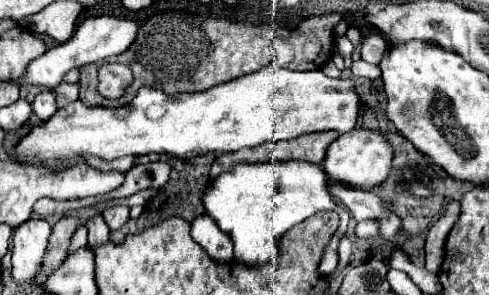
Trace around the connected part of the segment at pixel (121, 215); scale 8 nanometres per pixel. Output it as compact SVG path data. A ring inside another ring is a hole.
M112 206L112 208L106 208L102 212L102 216L104 216L104 220L106 220L106 224L108 224L110 230L122 228L128 222L128 218L130 218L128 216L128 206Z

